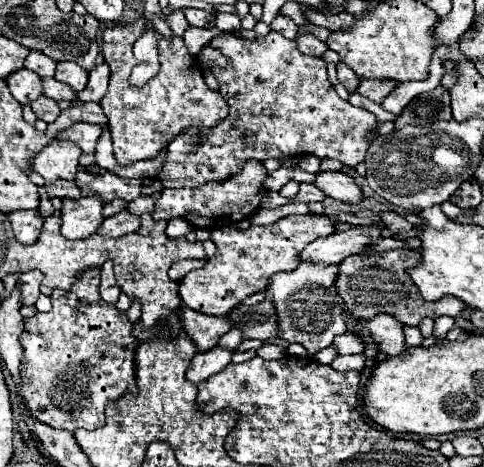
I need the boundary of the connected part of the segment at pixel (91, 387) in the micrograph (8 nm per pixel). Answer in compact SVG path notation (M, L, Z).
M93 268L81 272L71 290L55 288L51 302L51 312L37 312L31 318L23 318L25 330L21 334L21 346L25 348L25 360L21 362L21 376L25 380L25 388L21 390L21 396L25 398L31 416L53 428L69 432L77 428L95 430L105 424L105 408L109 402L125 394L139 394L135 384L135 352L139 340L133 336L135 322L131 322L115 304L101 300L99 272Z

